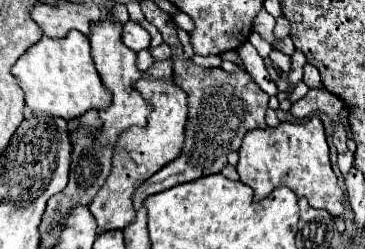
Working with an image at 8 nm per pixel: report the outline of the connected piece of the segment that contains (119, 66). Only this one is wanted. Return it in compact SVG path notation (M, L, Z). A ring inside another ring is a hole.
M104 19L102 23L96 23L92 27L92 35L90 35L92 57L94 57L94 63L96 63L96 69L102 77L102 83L112 93L112 105L108 109L100 111L100 119L104 121L104 125L98 133L98 143L104 143L108 147L116 145L116 139L118 139L120 131L124 131L132 125L144 127L146 119L148 119L148 113L150 113L148 101L144 101L136 93L136 89L132 89L134 81L138 81L142 73L136 69L136 53L126 49L126 45L120 41L120 29L122 29L122 25L114 25L110 19Z

